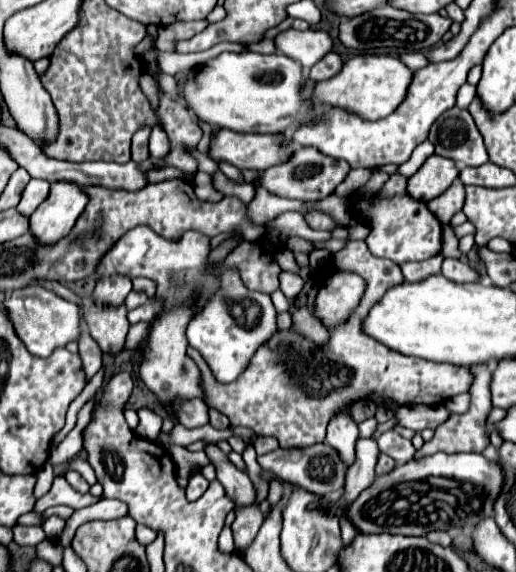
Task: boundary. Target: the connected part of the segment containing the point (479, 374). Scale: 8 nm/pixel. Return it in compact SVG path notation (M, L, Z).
M485 363L485 365L479 365L479 367L471 367L475 371L475 387L471 387L471 409L463 415L451 415L445 423L441 423L437 429L435 429L435 437L427 443L423 443L423 447L413 455L415 459L423 459L423 457L429 457L437 451L443 451L443 453L483 453L483 449L489 445L489 429L487 429L487 417L493 409L493 403L491 403L491 365Z

